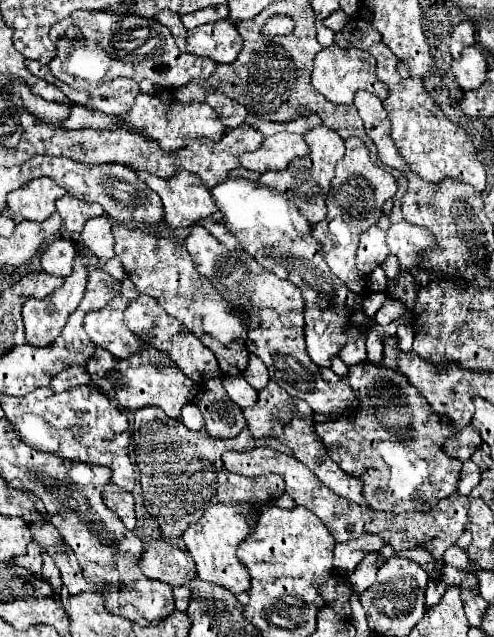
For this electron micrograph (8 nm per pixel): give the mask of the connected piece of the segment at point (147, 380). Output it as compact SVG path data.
M98 347L86 369L92 377L92 385L102 389L102 393L106 393L108 399L116 401L122 409L130 411L154 405L160 407L168 417L180 419L180 409L186 403L192 403L198 395L198 385L192 379L186 379L178 367L170 367L170 359L166 359L166 355L150 351L150 347L142 347L142 351L136 351L130 355L130 359L114 359L114 355Z

